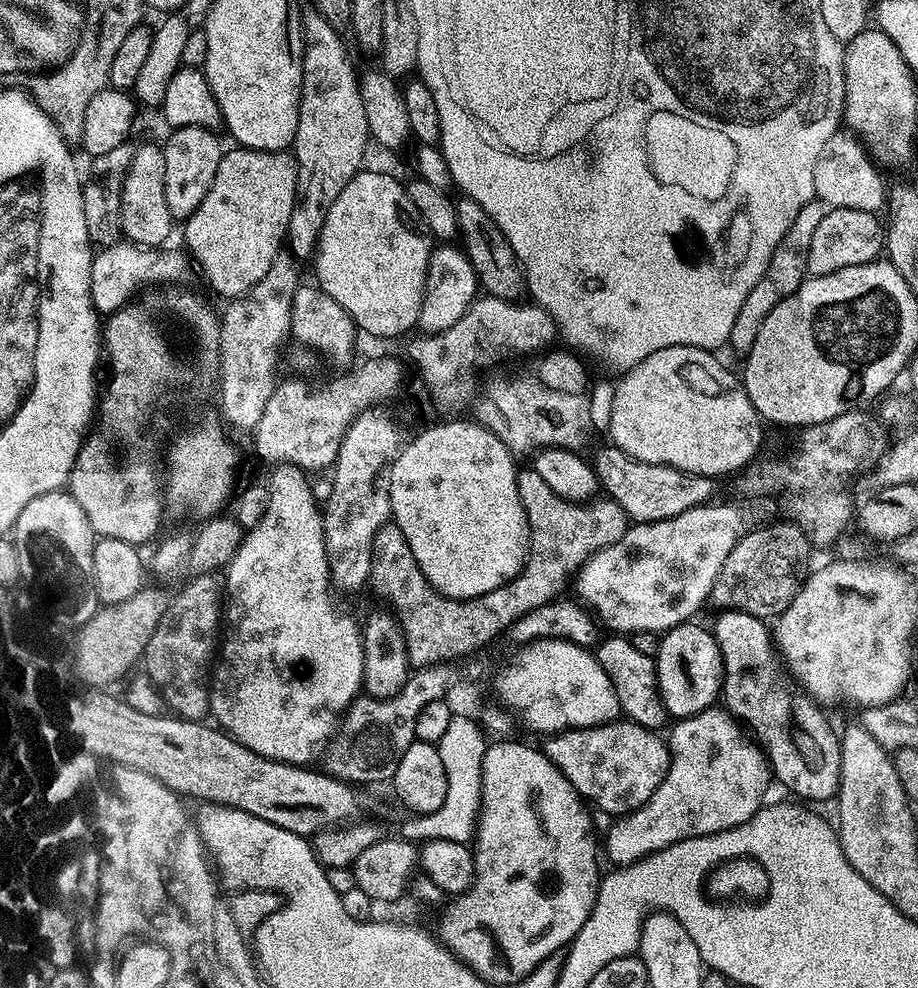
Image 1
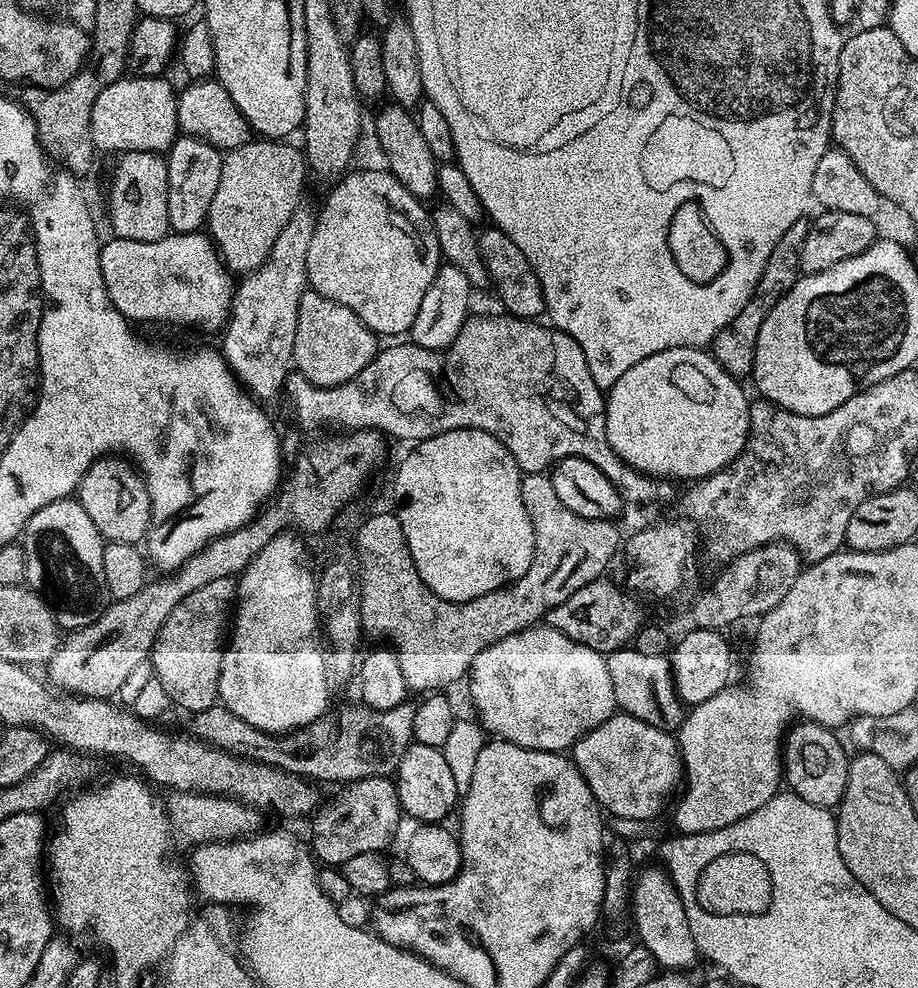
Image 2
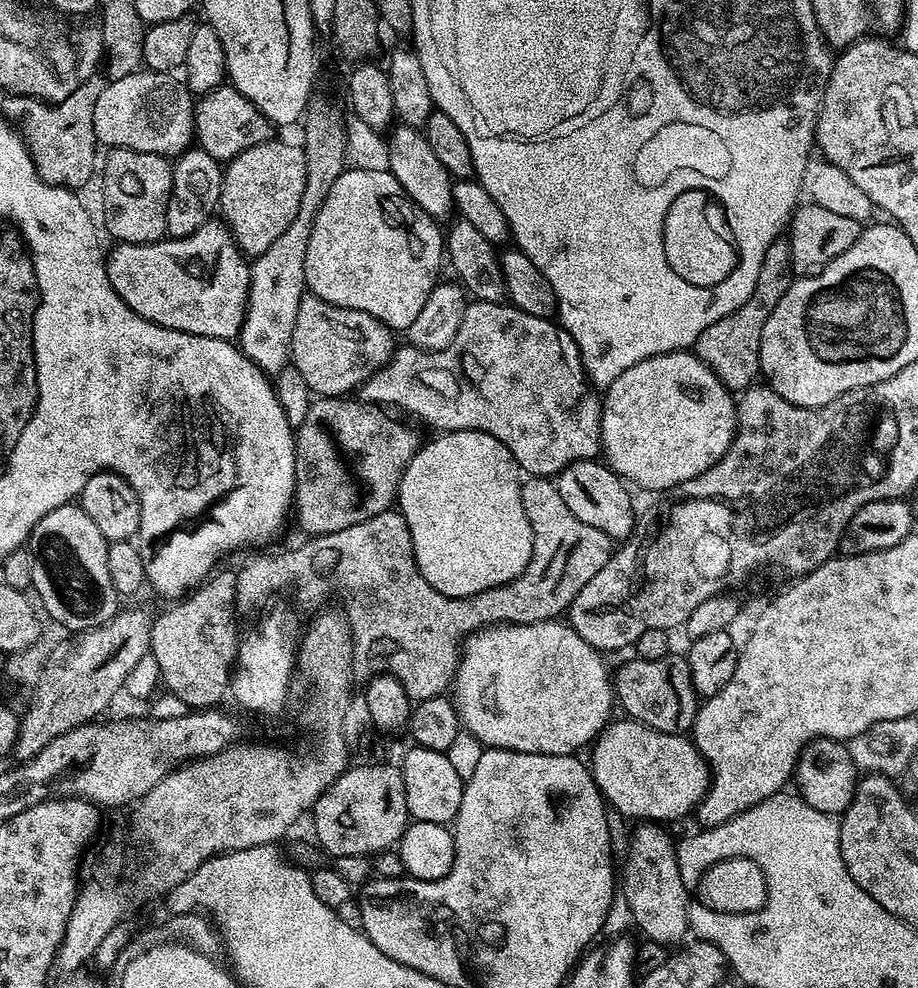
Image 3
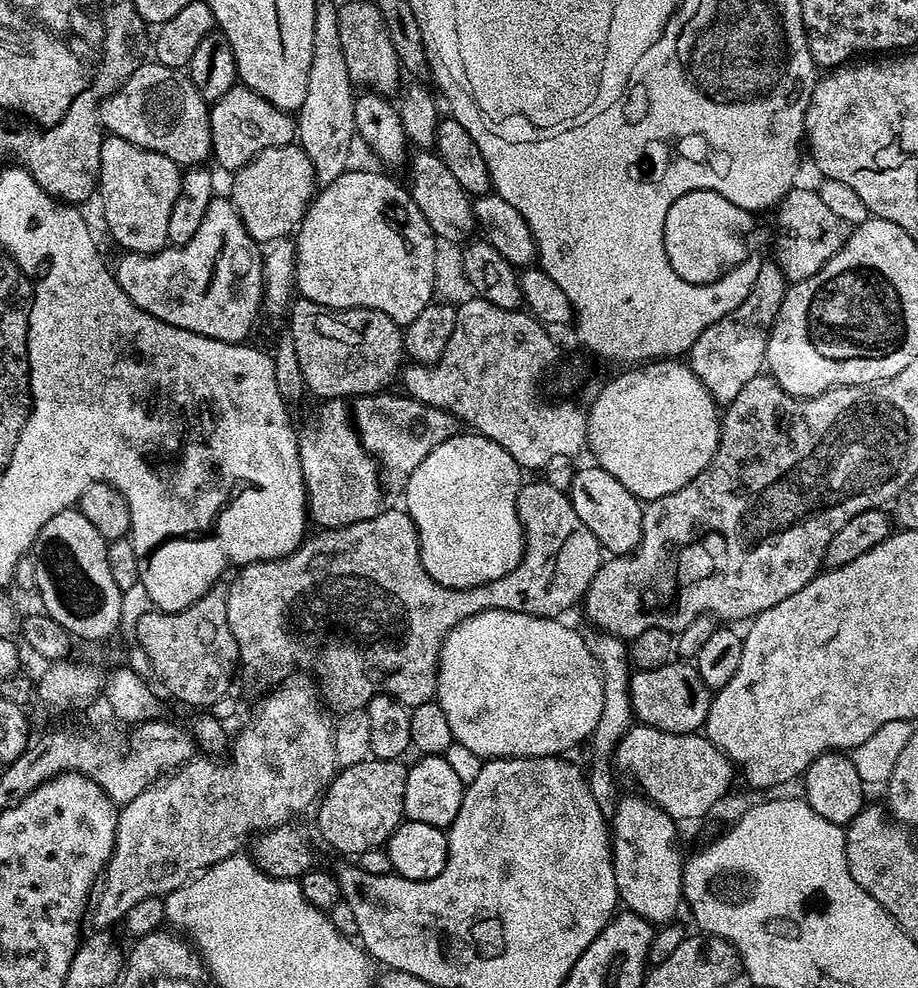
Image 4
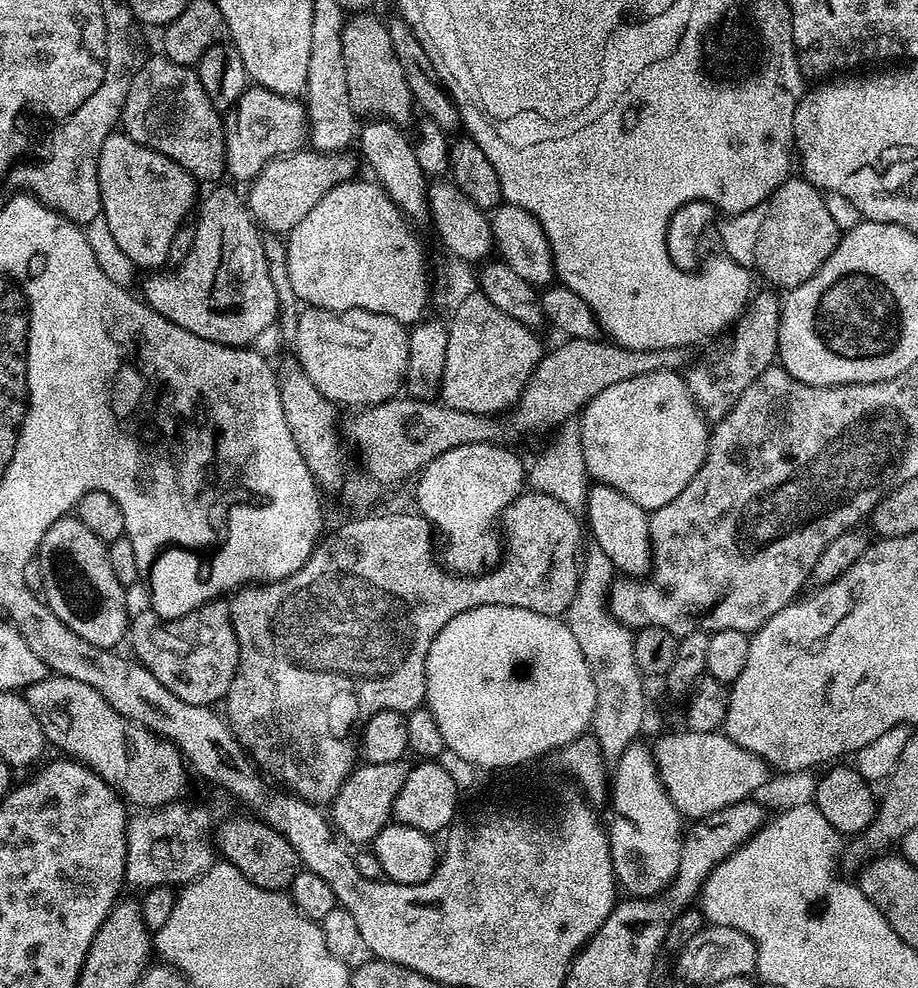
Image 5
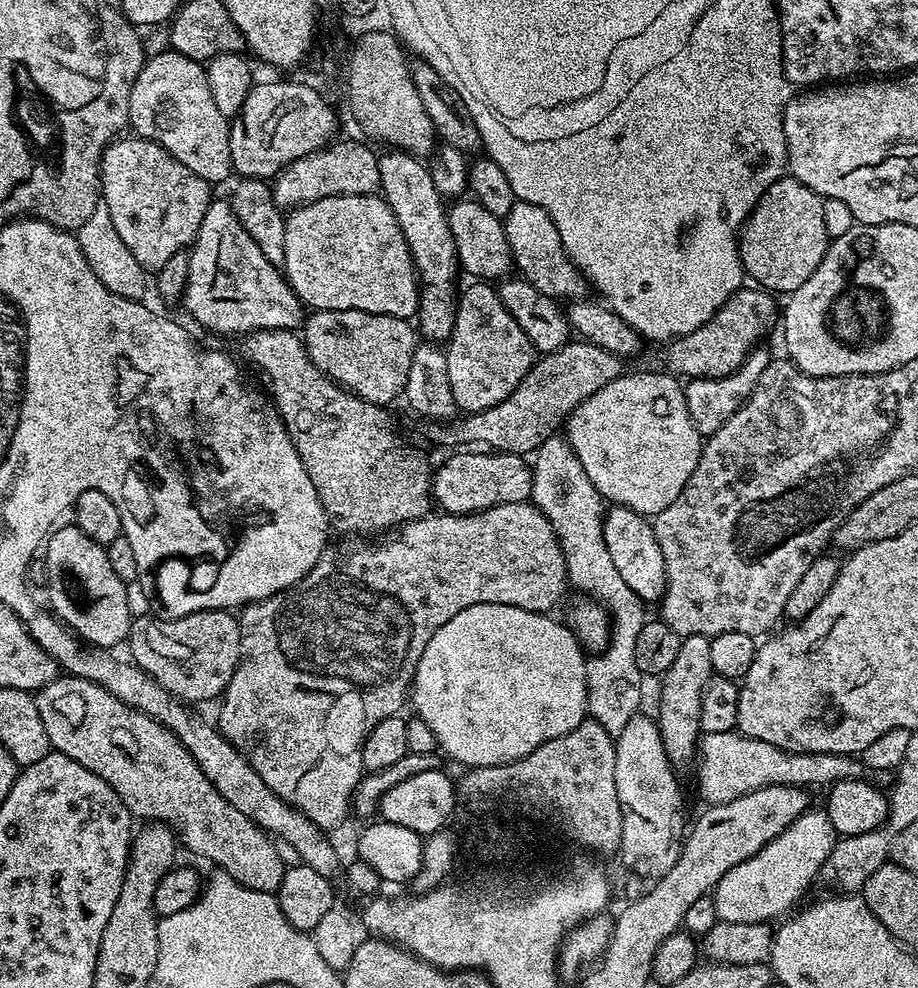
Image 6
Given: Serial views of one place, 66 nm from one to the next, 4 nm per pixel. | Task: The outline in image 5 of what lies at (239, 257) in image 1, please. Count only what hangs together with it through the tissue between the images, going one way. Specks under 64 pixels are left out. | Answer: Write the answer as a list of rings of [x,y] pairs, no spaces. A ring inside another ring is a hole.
[[[301,150],[271,160],[247,185],[246,203],[252,219],[257,225],[265,229],[268,227],[269,233],[272,234],[292,232],[294,226],[298,226],[298,222],[302,222],[302,218],[310,214],[314,206],[318,206],[318,202],[325,194],[357,175],[357,157],[355,155],[352,157],[350,153],[348,150],[338,152]]]

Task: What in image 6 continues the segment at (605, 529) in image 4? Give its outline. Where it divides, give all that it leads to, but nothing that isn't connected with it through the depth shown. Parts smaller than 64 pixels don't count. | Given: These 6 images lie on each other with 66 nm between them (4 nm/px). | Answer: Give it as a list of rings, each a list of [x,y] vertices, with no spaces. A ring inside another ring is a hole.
[[[609,507],[604,518],[604,536],[611,561],[630,590],[642,601],[663,601],[664,593],[668,590],[666,558],[662,558],[662,546],[658,546],[656,529],[649,517],[641,516],[629,508]]]

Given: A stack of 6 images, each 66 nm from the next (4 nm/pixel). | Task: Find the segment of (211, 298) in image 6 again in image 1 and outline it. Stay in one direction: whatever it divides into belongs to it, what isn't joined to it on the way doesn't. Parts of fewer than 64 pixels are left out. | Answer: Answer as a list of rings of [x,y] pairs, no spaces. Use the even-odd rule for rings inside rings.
[[[131,242],[111,244],[108,248],[99,249],[92,257],[92,304],[97,311],[102,314],[117,312],[135,297],[132,295],[139,288],[147,284],[168,286],[171,280],[178,279],[187,270],[189,257],[183,251],[164,251],[168,250],[146,248]]]

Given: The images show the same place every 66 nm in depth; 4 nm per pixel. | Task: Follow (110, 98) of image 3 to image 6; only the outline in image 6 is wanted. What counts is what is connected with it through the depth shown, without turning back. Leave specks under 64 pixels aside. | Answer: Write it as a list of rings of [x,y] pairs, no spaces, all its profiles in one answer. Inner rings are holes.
[[[171,50],[157,56],[149,55],[130,90],[128,123],[139,139],[152,140],[162,146],[207,184],[219,186],[227,176],[233,175],[228,133],[230,120],[218,114],[218,106],[214,106],[208,73],[201,61]]]

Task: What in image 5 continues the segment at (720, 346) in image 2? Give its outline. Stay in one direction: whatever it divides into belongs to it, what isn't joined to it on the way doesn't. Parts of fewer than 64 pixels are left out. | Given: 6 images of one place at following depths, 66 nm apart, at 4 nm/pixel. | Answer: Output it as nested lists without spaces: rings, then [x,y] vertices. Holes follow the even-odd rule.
[[[757,291],[753,295],[744,311],[740,313],[739,320],[731,325],[732,337],[728,340],[728,349],[725,350],[724,357],[713,364],[700,364],[697,368],[687,369],[686,379],[690,394],[696,407],[709,422],[726,418],[726,414],[734,410],[738,398],[746,394],[746,386],[750,386],[750,382],[754,382],[758,374],[777,363],[782,300],[775,291],[764,291],[768,292]]]

